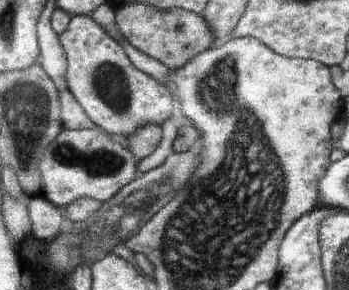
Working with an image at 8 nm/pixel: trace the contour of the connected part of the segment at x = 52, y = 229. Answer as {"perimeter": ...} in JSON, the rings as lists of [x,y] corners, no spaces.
{"perimeter":[[[40,194],[26,200],[28,214],[32,223],[31,237],[45,243],[55,238],[65,217],[56,205]]]}

